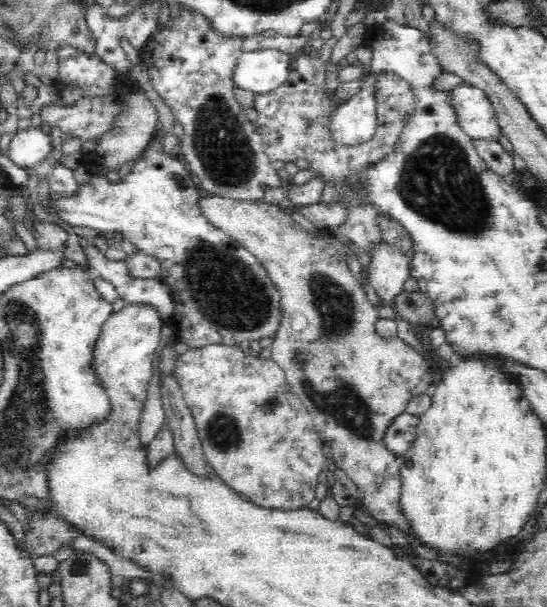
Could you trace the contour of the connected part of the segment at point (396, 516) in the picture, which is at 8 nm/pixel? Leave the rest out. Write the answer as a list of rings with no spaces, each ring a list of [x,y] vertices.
[[[197,186],[195,191],[195,205],[201,214],[213,226],[255,254],[255,258],[263,262],[269,276],[279,286],[282,294],[282,323],[272,339],[271,358],[285,370],[291,390],[313,416],[315,430],[319,430],[317,433],[321,442],[329,444],[337,469],[343,470],[357,485],[358,505],[378,522],[385,522],[389,527],[405,532],[410,546],[423,545],[423,541],[415,535],[411,521],[403,514],[403,479],[399,457],[387,448],[384,438],[395,418],[405,413],[409,400],[432,390],[433,370],[427,357],[423,351],[407,344],[399,335],[391,338],[379,336],[376,327],[380,319],[379,310],[368,299],[361,283],[348,268],[346,254],[352,253],[351,250],[333,238],[333,235],[327,233],[322,239],[316,238],[299,228],[277,205],[266,203],[264,199],[249,201],[219,196],[202,186]]]

